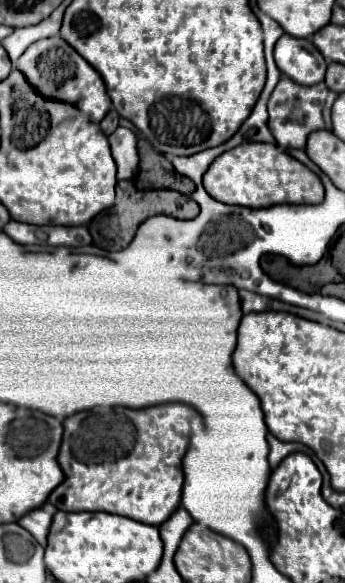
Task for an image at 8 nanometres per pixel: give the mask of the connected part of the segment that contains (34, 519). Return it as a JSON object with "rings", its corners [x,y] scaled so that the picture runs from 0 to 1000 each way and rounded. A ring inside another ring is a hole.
{"rings":[[[128,861],[116,871],[99,871],[81,882],[70,882],[52,892],[52,899],[75,906],[122,937],[133,937],[133,919],[139,919],[139,906],[157,878],[162,878],[162,868],[151,868],[145,861]]]}

